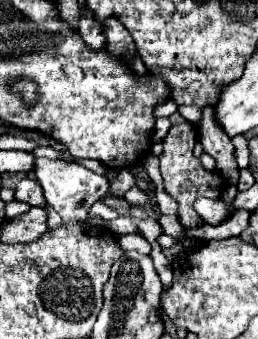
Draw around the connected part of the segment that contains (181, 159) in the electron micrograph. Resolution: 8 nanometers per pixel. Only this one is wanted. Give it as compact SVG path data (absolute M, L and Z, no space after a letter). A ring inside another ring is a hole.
M188 122L176 124L170 128L168 136L164 138L164 150L160 154L160 172L162 172L162 180L164 180L164 192L170 194L176 202L178 202L178 214L180 214L180 222L184 228L198 228L204 222L200 220L200 216L196 216L196 210L192 210L192 204L196 204L198 198L206 196L212 200L220 200L222 190L224 190L224 178L220 176L220 172L208 172L202 162L194 156L193 150L196 141L196 128Z

